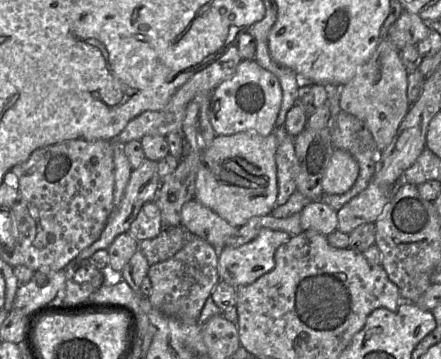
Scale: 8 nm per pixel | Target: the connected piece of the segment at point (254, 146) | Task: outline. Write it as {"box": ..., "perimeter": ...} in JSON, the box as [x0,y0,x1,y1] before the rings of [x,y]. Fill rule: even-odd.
{"box":[195,132,278,228],"perimeter":[[[255,132],[215,135],[198,167],[195,199],[237,228],[252,217],[269,215],[278,194],[276,149],[274,132],[267,136]]]}

